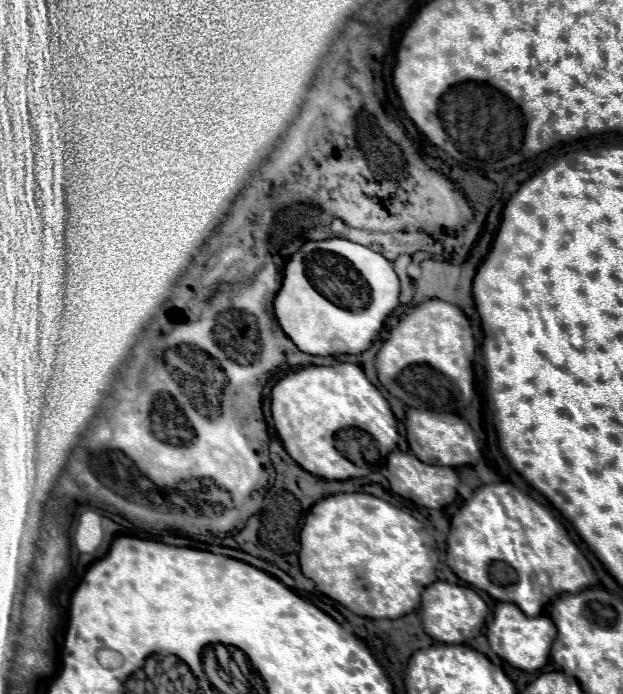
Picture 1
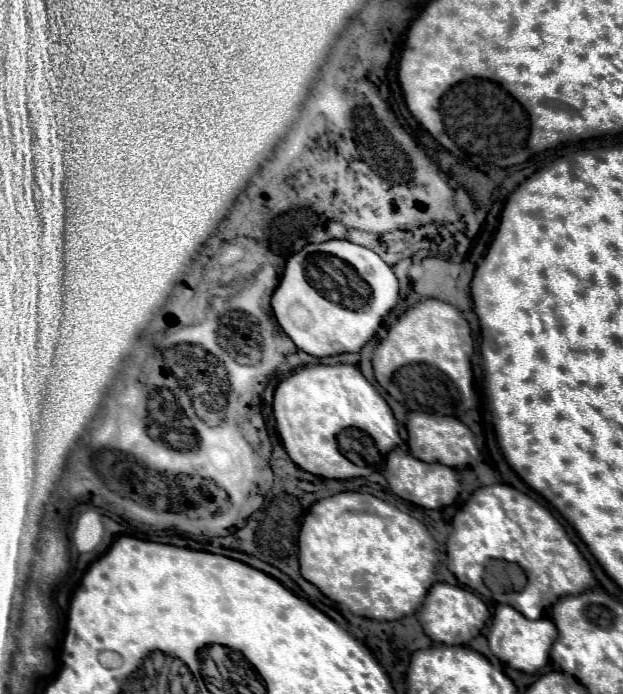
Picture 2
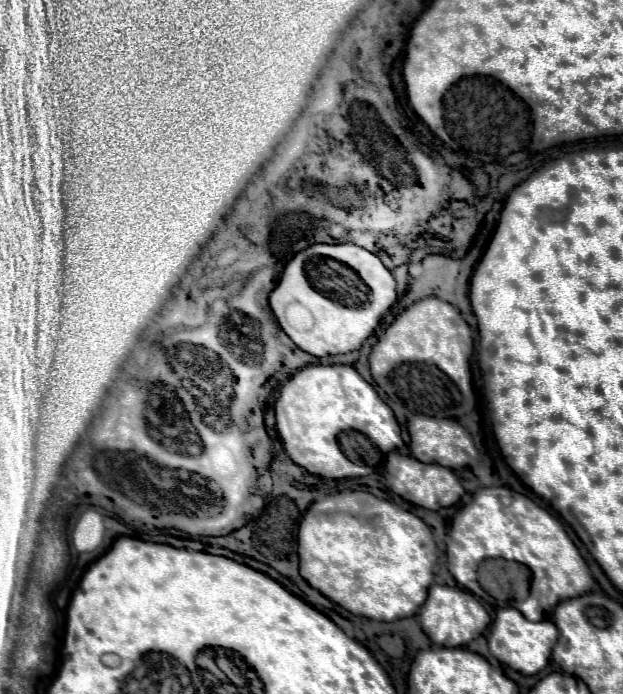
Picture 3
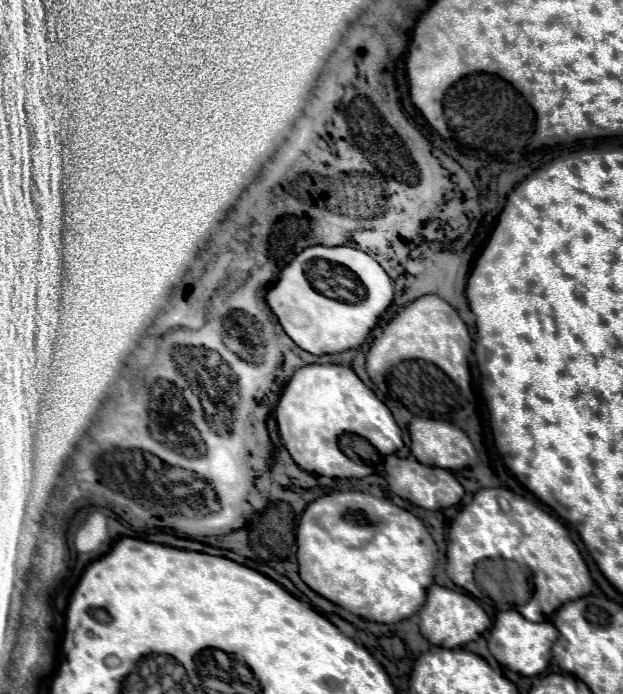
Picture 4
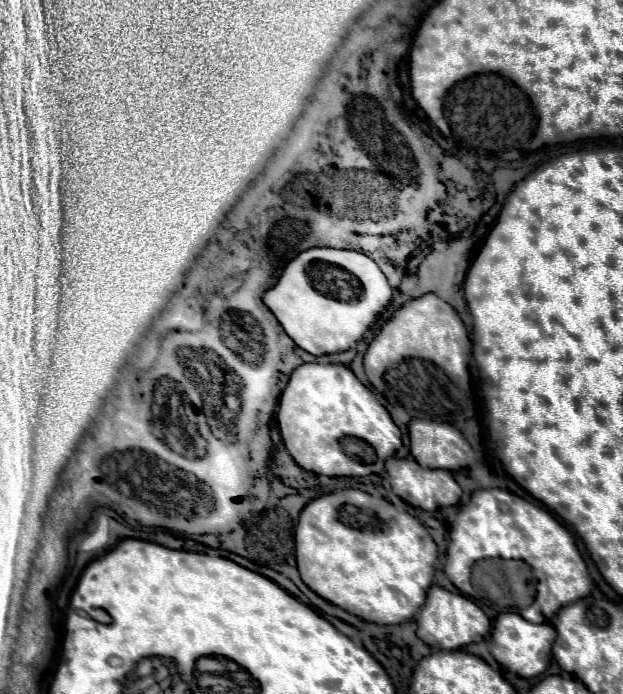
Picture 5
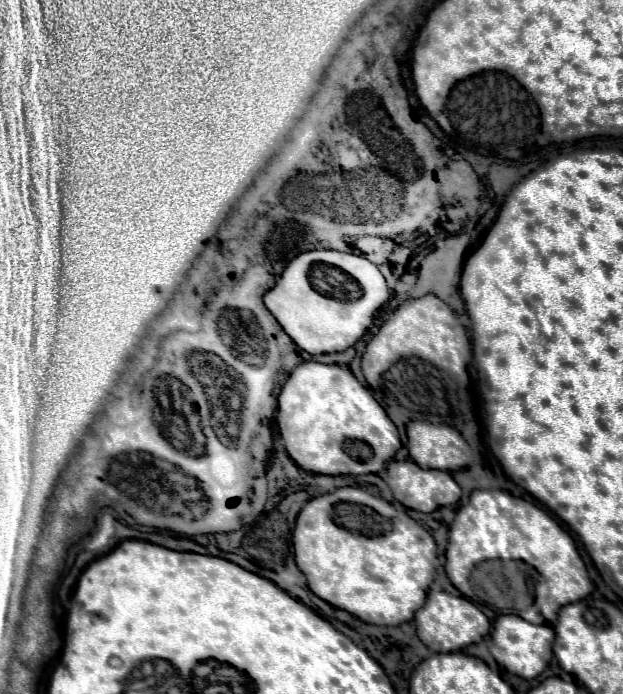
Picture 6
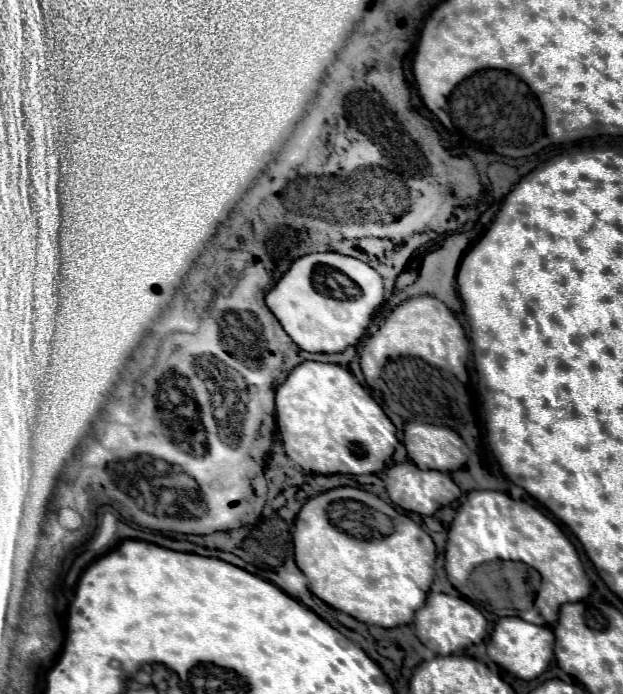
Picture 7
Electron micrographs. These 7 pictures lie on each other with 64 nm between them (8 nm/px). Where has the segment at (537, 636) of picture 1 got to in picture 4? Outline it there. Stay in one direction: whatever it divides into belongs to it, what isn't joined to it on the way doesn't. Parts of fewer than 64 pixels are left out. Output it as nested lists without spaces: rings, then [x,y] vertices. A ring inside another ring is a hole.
[[[510,609],[498,612],[493,627],[490,630],[488,647],[492,656],[506,668],[522,674],[522,676],[536,676],[544,672],[550,662],[550,650],[556,642],[556,628],[550,622],[528,622],[520,612]]]

